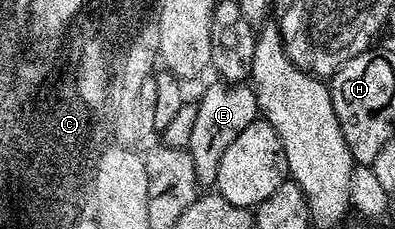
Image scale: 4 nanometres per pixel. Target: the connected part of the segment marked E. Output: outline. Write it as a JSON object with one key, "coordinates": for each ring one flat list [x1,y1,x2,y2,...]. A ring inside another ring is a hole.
{"coordinates":[[214,81,214,84,197,100,196,121,193,122,191,141,188,146,192,165,196,171,199,184,217,184,220,157,224,157,224,149,240,137,243,129,256,118,259,118,258,102,253,86,246,83,224,83]]}

